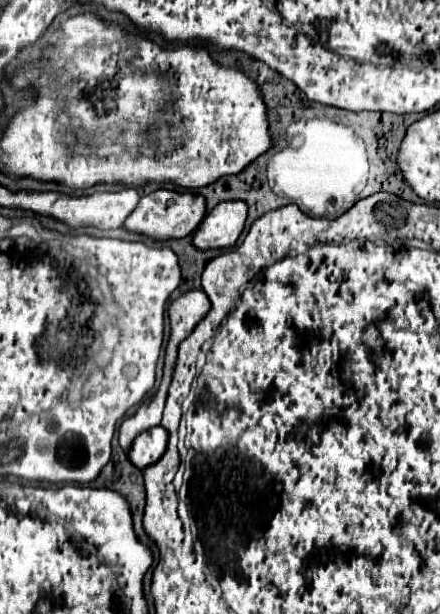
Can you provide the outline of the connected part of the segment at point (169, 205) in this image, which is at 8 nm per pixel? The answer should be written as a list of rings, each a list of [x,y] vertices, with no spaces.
[[[158,189],[150,195],[144,195],[138,203],[138,207],[134,209],[134,213],[130,213],[130,217],[124,221],[124,227],[136,233],[146,233],[154,239],[172,239],[172,237],[186,237],[190,235],[200,221],[206,215],[206,199],[204,195],[196,195],[196,193],[178,193],[172,189]]]

